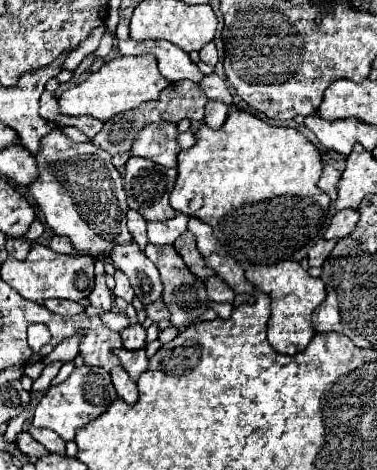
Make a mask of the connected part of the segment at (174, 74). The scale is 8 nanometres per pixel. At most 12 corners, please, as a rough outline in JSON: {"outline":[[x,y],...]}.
{"outline":[[119,41],[121,55],[153,53],[175,83],[201,81],[189,55],[169,41]]}

